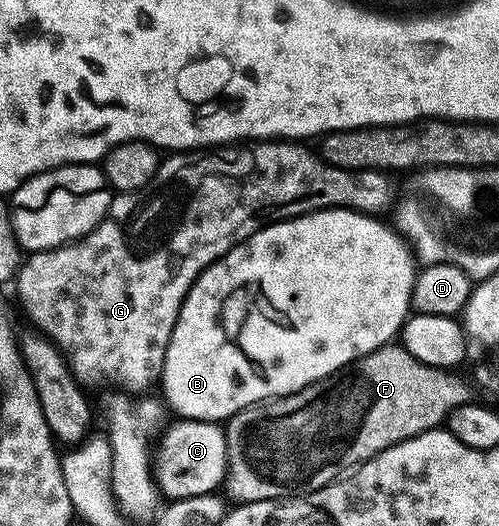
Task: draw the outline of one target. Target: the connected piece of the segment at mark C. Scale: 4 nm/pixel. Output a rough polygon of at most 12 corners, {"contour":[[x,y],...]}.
{"contour":[[170,423],[155,479],[169,500],[217,492],[229,470],[225,430]]}

